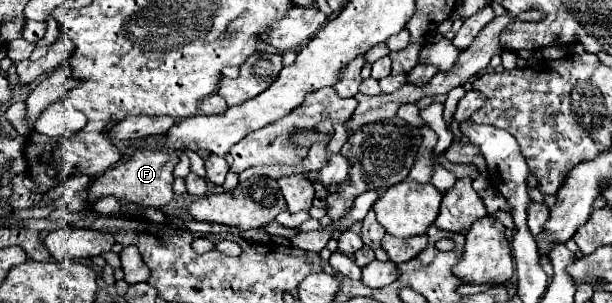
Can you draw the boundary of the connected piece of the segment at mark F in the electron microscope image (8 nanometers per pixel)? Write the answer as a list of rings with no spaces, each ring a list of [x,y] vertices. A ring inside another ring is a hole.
[[[138,150],[122,166],[114,166],[114,168],[106,170],[102,176],[98,176],[96,180],[92,180],[86,202],[88,202],[88,206],[92,206],[94,202],[98,202],[104,196],[114,196],[120,202],[120,206],[136,204],[142,208],[162,208],[174,196],[172,170],[176,164],[178,164],[178,154],[170,154],[164,150]]]

